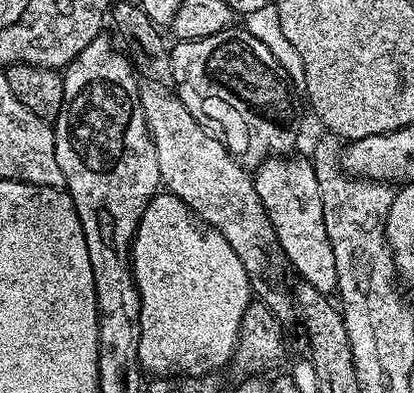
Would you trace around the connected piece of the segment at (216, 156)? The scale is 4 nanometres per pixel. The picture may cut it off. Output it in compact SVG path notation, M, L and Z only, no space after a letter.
M142 81L139 105L155 146L155 160L159 160L161 186L187 203L205 225L217 227L227 244L235 248L235 256L243 260L252 293L264 301L278 322L288 324L294 321L292 293L287 286L285 290L283 283L269 283L265 279L265 274L283 273L287 270L287 263L275 228L259 200L259 192L255 192L253 174L230 154L220 140L200 126L170 87Z

